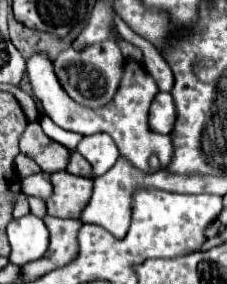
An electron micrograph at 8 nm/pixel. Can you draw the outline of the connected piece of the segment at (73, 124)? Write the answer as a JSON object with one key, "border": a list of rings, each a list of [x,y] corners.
{"border":[[[34,54],[30,60],[26,60],[26,72],[28,72],[30,84],[32,84],[34,96],[38,98],[44,114],[50,116],[52,122],[58,124],[60,128],[78,132],[82,136],[92,136],[98,132],[110,134],[120,150],[120,156],[126,158],[132,166],[136,166],[144,174],[154,172],[148,164],[148,158],[152,154],[156,154],[160,158],[160,168],[166,168],[170,164],[170,158],[174,154],[174,144],[170,142],[170,136],[152,132],[150,124],[148,124],[150,104],[160,90],[158,90],[158,84],[154,82],[154,78],[148,74],[148,70],[140,62],[134,62],[134,60],[124,62],[124,72],[120,78],[118,92],[102,108],[84,108],[84,106],[76,104],[60,86],[58,78],[54,74],[54,68],[52,68],[52,62],[46,58],[46,54]]]}

